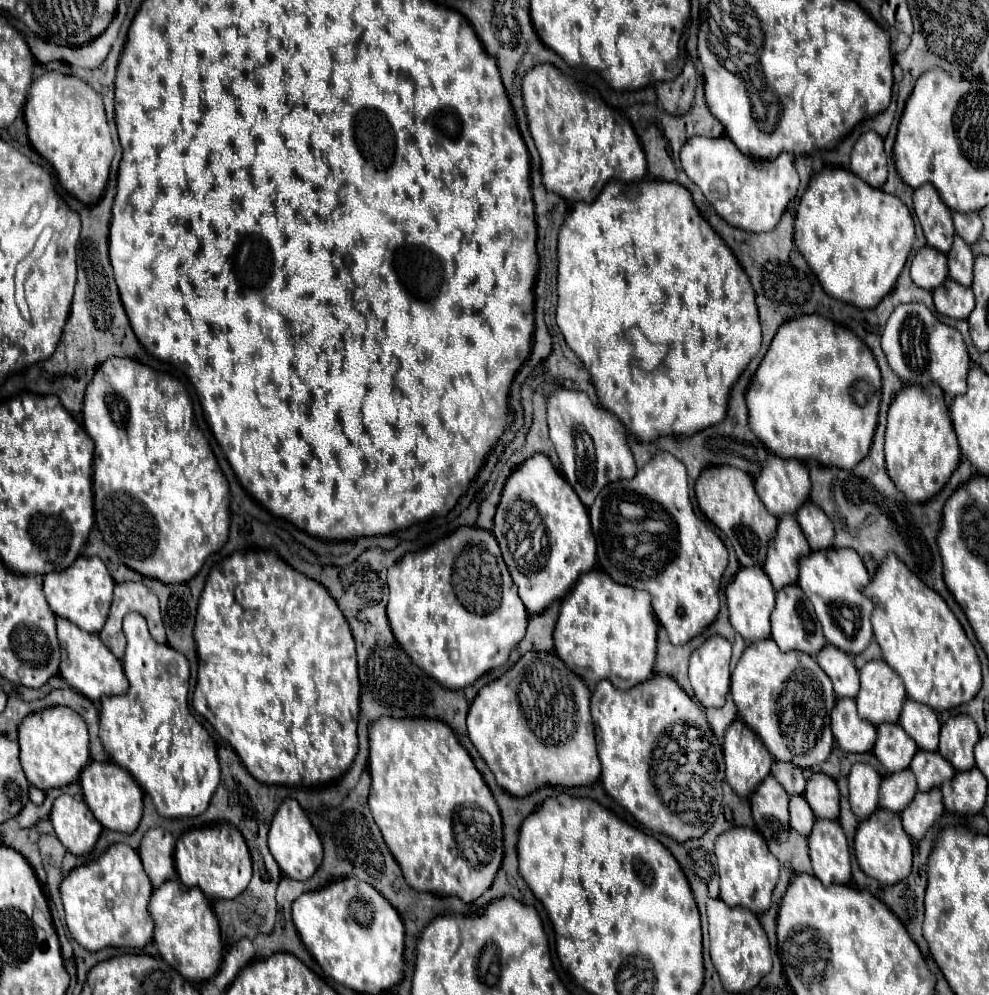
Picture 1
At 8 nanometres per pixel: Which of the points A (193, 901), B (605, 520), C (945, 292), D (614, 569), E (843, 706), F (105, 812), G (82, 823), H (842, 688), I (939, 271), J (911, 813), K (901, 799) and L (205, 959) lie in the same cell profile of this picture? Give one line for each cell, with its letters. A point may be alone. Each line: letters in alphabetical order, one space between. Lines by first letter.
A L
B D
C
E
F
G
H
I
J
K

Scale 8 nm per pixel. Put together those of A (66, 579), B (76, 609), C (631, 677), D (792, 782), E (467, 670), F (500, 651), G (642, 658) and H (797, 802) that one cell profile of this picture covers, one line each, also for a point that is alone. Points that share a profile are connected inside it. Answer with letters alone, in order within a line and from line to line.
A B
C G
D
E F
H

